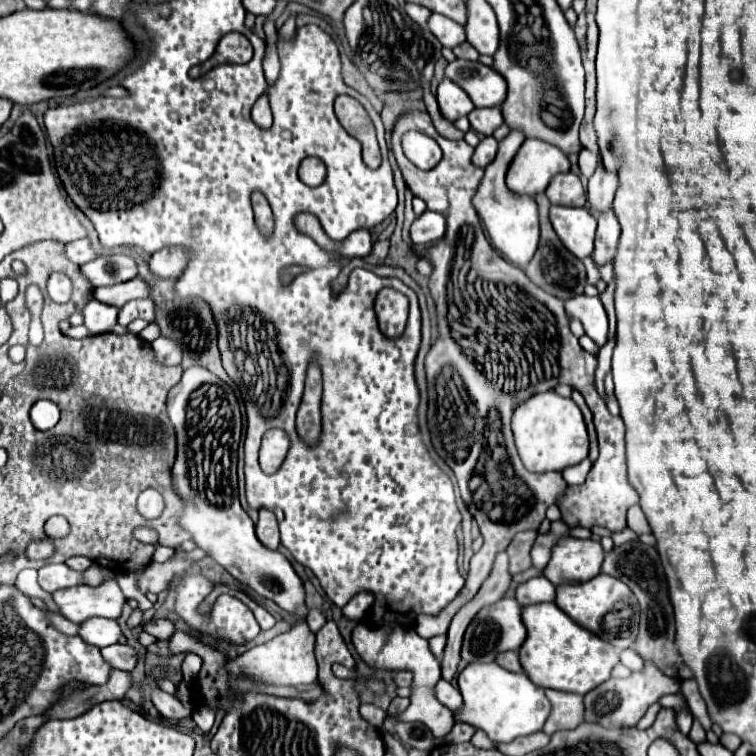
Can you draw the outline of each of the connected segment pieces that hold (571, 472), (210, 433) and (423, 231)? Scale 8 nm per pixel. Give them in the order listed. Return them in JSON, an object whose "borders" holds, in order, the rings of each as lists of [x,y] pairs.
{"borders":[[[[587,458],[587,460],[579,462],[577,466],[565,468],[565,470],[563,470],[563,478],[565,478],[565,482],[567,482],[569,486],[573,486],[573,484],[583,484],[585,478],[587,478],[589,468],[591,468],[591,460]]],[[[191,366],[167,396],[167,416],[177,436],[171,482],[175,494],[185,502],[179,514],[181,528],[191,534],[197,548],[205,550],[233,578],[277,602],[283,610],[305,618],[303,582],[281,552],[273,552],[257,540],[255,524],[239,504],[237,448],[241,440],[241,412],[233,390],[211,372]]],[[[425,210],[411,226],[411,240],[413,244],[427,244],[443,238],[445,230],[447,230],[445,216],[439,212]]]]}

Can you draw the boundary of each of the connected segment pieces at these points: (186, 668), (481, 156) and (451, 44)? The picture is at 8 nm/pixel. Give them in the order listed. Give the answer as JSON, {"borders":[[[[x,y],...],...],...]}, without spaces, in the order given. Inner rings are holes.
{"borders":[[[[187,654],[185,662],[183,662],[183,680],[187,680],[189,684],[197,680],[199,672],[201,672],[201,666],[203,666],[203,660],[197,656],[197,654]]],[[[485,136],[479,146],[475,148],[475,154],[473,154],[473,162],[481,168],[485,168],[497,154],[497,140],[493,136]]],[[[431,14],[429,30],[437,36],[437,40],[445,48],[455,48],[455,46],[459,46],[459,44],[463,44],[467,40],[463,26],[449,20],[449,18],[445,18],[445,16],[441,16],[441,14]]]]}

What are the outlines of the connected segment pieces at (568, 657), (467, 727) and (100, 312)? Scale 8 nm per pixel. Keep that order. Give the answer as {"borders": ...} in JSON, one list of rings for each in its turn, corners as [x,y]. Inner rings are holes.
{"borders":[[[[537,604],[537,606],[527,606],[523,608],[523,624],[527,628],[527,640],[519,648],[519,660],[523,664],[525,674],[539,684],[541,688],[553,688],[553,690],[563,690],[563,692],[573,692],[573,694],[587,694],[605,680],[611,678],[611,670],[615,664],[619,664],[619,652],[615,646],[609,642],[601,640],[593,632],[581,628],[575,624],[567,614],[563,614],[557,604]]],[[[455,724],[453,726],[453,734],[447,738],[447,742],[467,742],[471,740],[471,736],[475,734],[475,726],[471,724]]],[[[89,300],[79,312],[83,314],[83,326],[91,334],[103,334],[103,332],[109,332],[117,324],[115,316],[117,316],[119,308],[101,304],[97,300]]]]}

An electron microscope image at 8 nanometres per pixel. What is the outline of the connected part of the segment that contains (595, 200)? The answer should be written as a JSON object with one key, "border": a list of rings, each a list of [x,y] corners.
{"border":[[[599,162],[593,176],[589,178],[589,188],[587,188],[589,202],[593,204],[593,208],[597,212],[603,212],[603,210],[611,208],[615,188],[617,188],[617,170],[607,170]]]}

